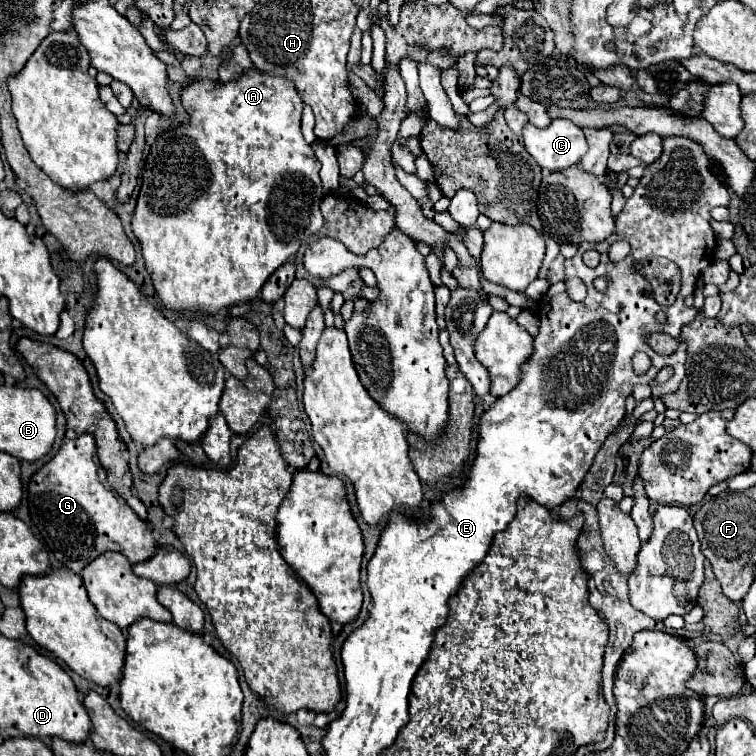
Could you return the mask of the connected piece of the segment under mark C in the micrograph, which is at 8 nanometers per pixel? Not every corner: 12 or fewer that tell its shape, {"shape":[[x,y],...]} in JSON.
{"shape":[[528,124],[522,144],[546,170],[576,166],[588,148],[582,128]]}

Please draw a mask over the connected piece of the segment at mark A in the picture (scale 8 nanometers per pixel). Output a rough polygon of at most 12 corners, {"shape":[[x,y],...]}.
{"shape":[[290,80],[182,90],[132,230],[164,306],[250,302],[324,224]]}

